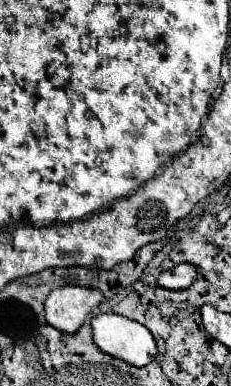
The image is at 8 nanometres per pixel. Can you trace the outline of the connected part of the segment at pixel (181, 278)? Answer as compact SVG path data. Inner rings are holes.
M181 263L169 271L163 271L157 279L157 285L169 291L179 291L179 289L187 289L195 277L197 277L197 269L189 263Z

